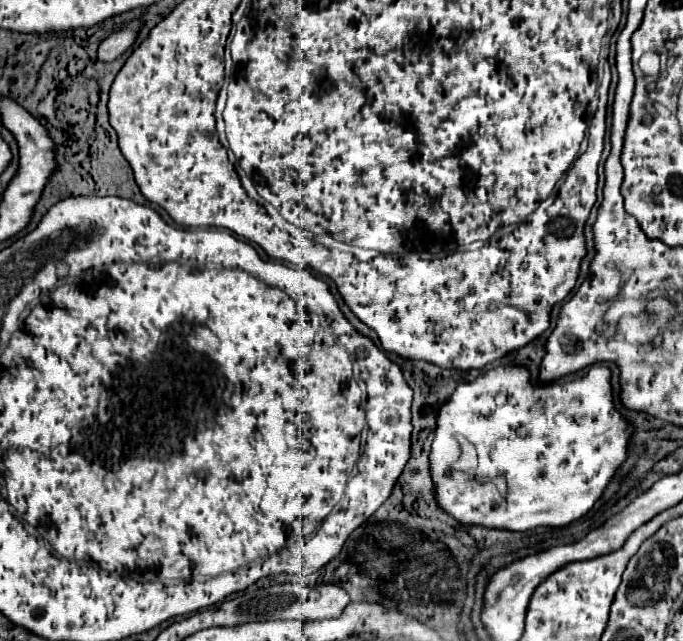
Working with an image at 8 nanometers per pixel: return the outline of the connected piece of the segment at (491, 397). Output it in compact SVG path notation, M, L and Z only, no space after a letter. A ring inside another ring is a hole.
M503 365L479 375L471 383L461 383L437 415L431 449L431 477L437 489L437 503L459 523L475 523L489 529L527 531L541 525L561 527L583 517L603 495L603 489L627 457L631 427L621 413L601 415L605 413L605 405L611 413L613 397L607 367L593 367L589 375L573 381L573 385L535 385L529 379L529 371L519 365ZM459 435L477 449L479 469L473 473L453 467L459 457Z

